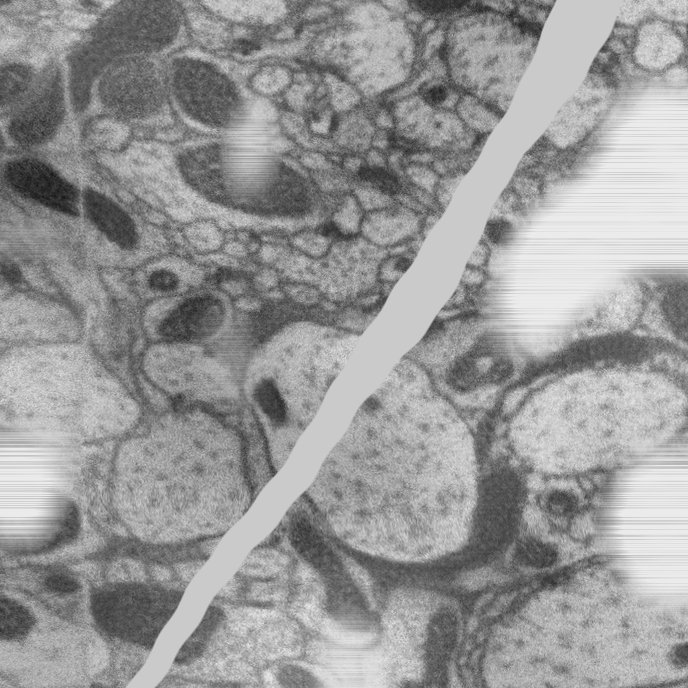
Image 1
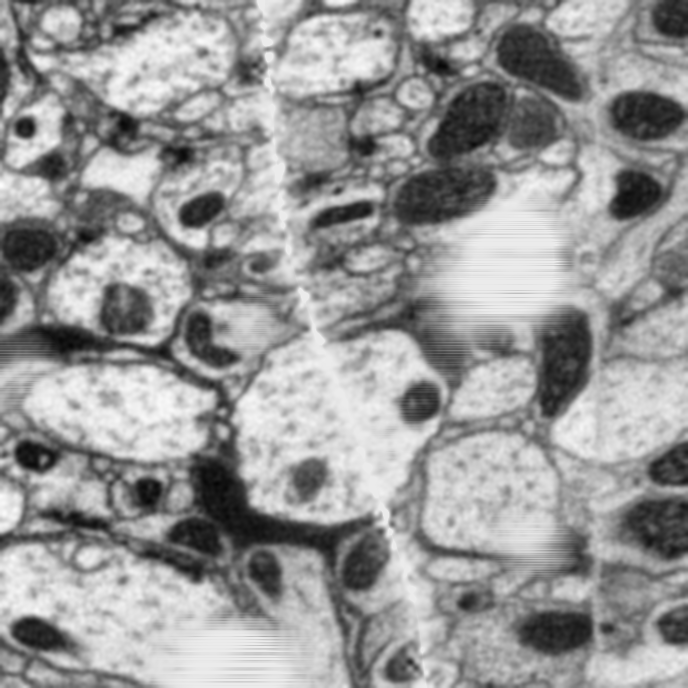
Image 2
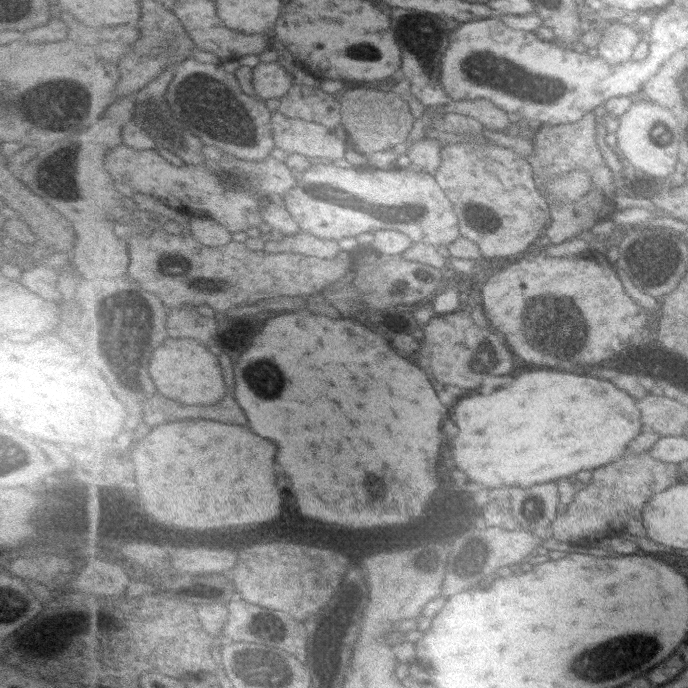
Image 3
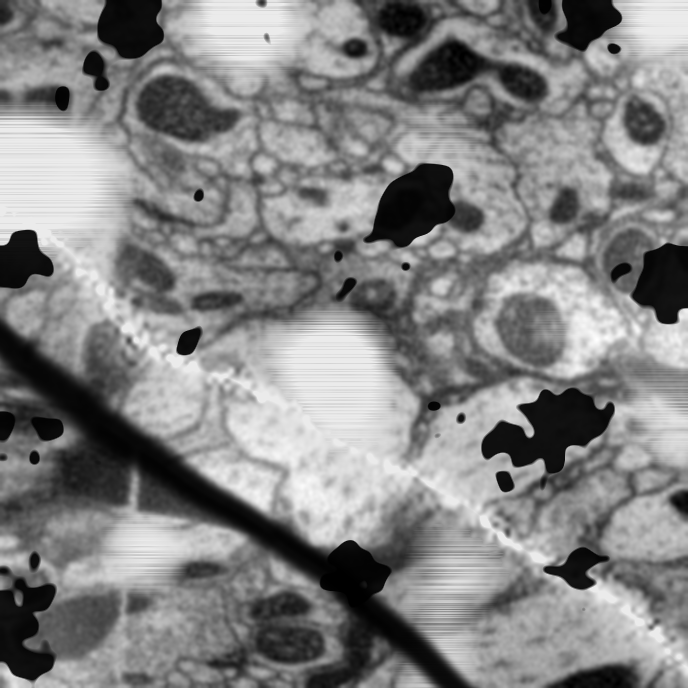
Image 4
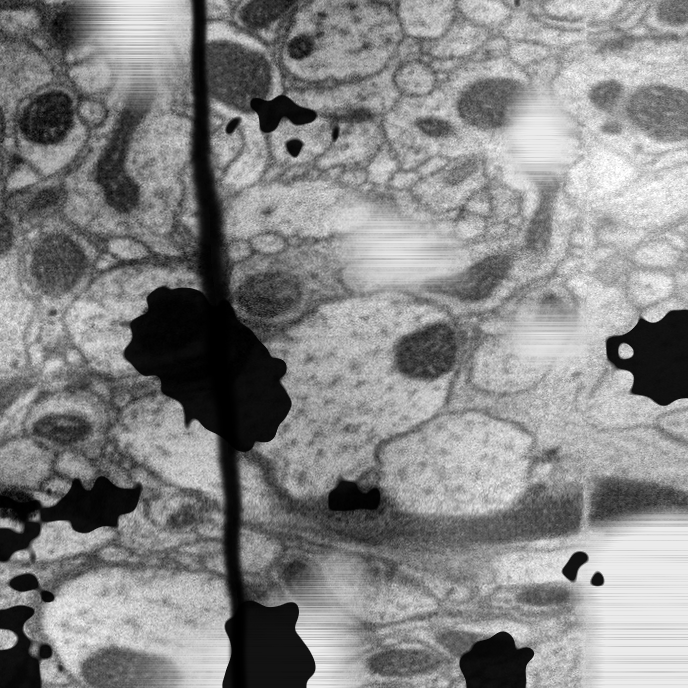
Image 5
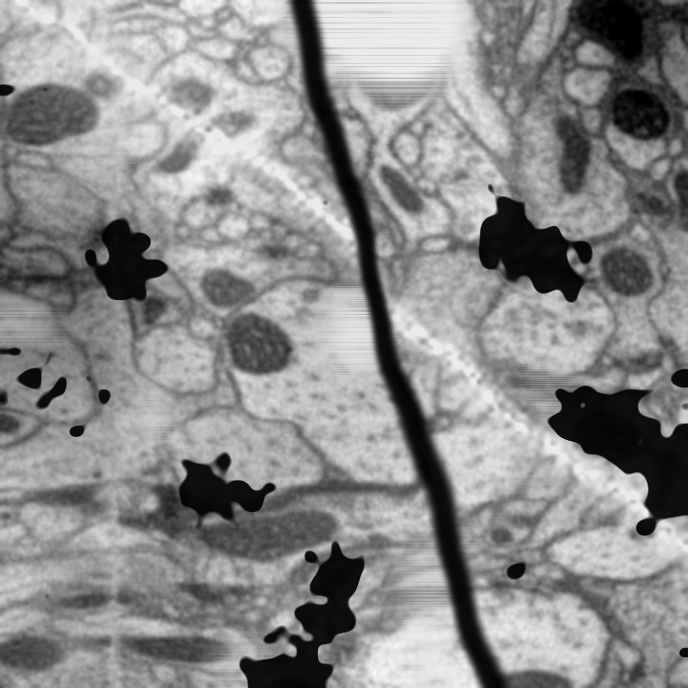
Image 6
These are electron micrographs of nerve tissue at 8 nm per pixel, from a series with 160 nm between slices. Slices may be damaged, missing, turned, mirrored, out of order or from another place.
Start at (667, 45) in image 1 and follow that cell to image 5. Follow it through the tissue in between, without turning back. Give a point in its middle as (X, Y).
(90, 77)

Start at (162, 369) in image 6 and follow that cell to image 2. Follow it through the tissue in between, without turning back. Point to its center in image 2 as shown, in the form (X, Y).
(493, 388)

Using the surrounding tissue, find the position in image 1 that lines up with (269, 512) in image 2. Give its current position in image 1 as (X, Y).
(442, 541)

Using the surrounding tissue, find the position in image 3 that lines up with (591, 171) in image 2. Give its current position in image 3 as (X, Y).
(99, 159)

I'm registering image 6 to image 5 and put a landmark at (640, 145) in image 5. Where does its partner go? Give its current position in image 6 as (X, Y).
(63, 146)

